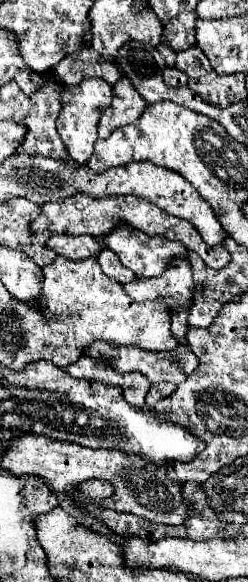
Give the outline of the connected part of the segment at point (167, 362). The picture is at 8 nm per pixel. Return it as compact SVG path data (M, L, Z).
M93 342L89 348L83 350L87 356L91 356L97 362L107 362L117 372L139 372L149 378L151 384L159 382L173 382L181 384L195 368L197 368L197 356L191 352L191 348L185 342L179 342L175 350L171 352L145 352L137 346L113 346L109 342Z

